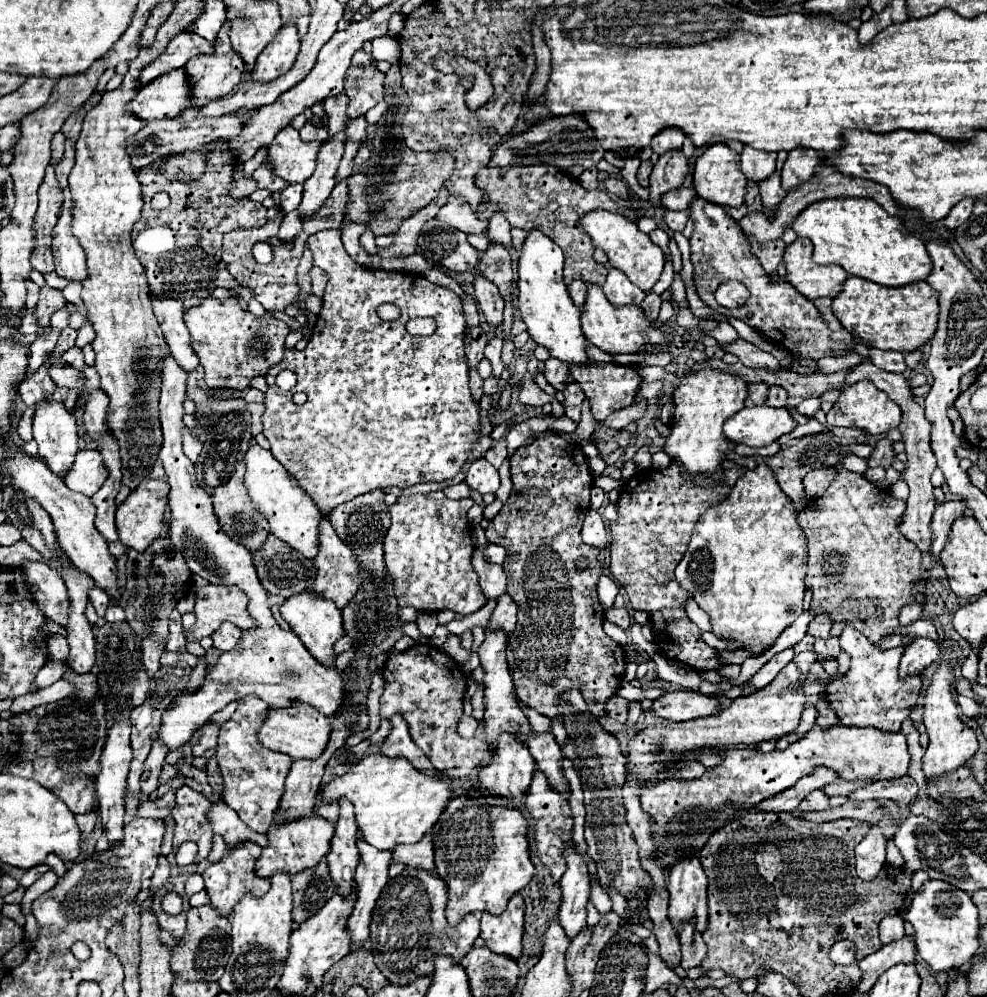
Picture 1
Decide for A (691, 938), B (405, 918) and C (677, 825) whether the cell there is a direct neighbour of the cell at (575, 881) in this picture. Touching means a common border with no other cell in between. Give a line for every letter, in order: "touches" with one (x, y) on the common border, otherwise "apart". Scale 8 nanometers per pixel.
A: apart
B: apart
C: apart

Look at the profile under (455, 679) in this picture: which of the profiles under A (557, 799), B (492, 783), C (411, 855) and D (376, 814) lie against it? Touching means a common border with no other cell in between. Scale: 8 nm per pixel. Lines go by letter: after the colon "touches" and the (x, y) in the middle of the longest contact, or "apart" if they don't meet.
A: apart
B: touches (486, 763)
C: apart
D: touches (445, 775)

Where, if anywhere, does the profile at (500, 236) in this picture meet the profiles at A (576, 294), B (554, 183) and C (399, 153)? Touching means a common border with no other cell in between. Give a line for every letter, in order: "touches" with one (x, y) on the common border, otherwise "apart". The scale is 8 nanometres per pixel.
A: apart
B: touches (501, 217)
C: apart

